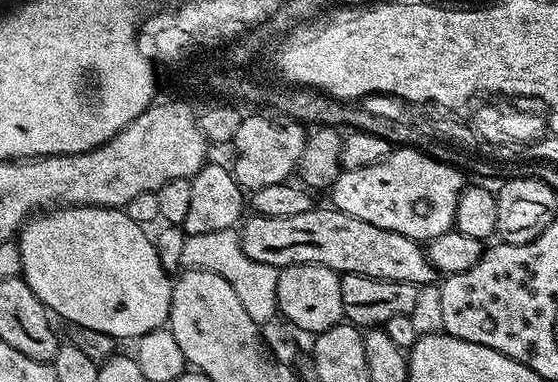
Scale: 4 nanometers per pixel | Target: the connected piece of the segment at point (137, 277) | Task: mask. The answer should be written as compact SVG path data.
M56 207L43 210L27 219L16 236L22 262L21 278L25 279L28 289L32 289L36 297L40 297L47 311L57 318L59 315L60 318L67 319L74 327L96 329L100 333L108 333L115 341L122 341L122 339L137 341L144 333L152 333L157 327L167 326L170 317L170 302L173 299L172 275L161 267L154 248L154 240L149 234L146 236L146 231L147 228L143 224L132 221L132 217L128 217L125 210L117 207Z

